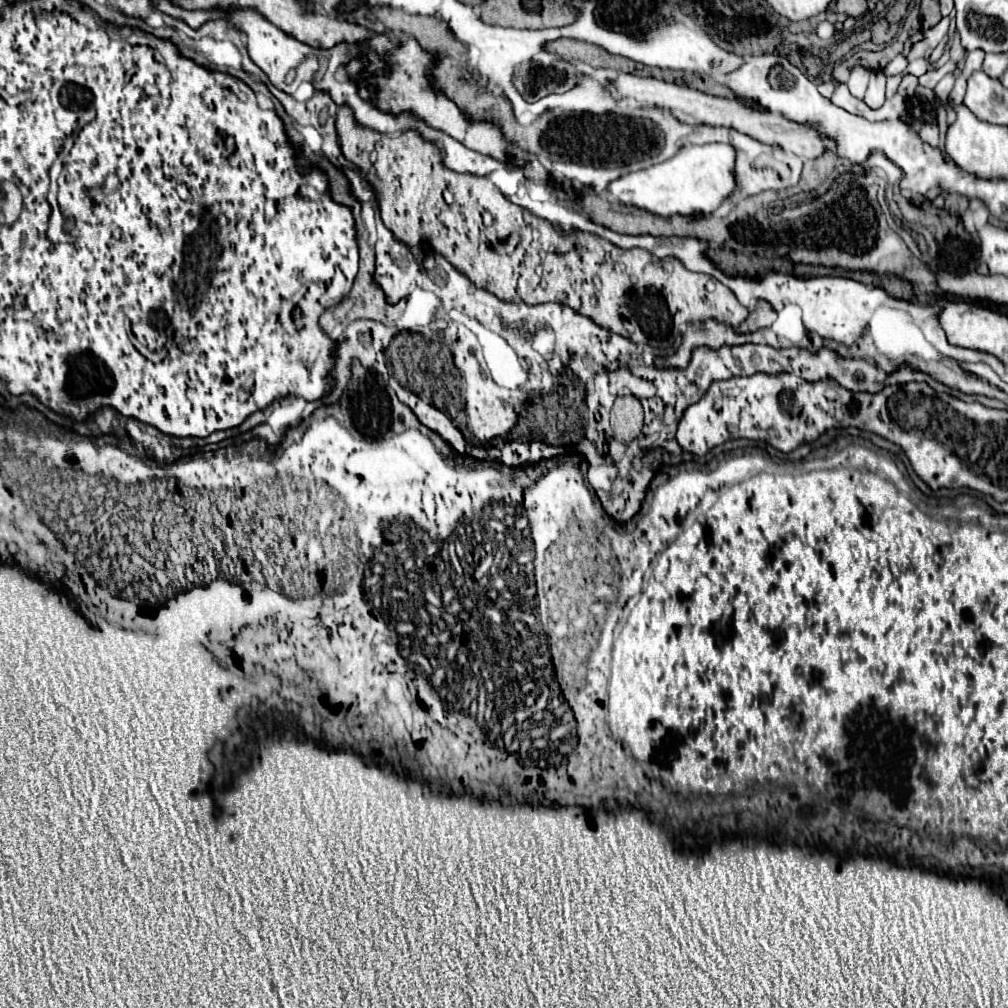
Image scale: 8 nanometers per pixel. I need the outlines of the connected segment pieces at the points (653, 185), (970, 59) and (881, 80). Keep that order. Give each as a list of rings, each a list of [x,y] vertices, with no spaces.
[[[730,144],[686,146],[674,158],[662,164],[622,176],[620,180],[612,182],[608,190],[624,204],[632,204],[660,216],[708,216],[714,214],[722,202],[738,190],[736,150]]]
[[[978,50],[968,52],[968,56],[966,56],[966,66],[964,66],[964,76],[970,76],[972,72],[980,70],[980,68],[982,68],[982,60],[984,60],[984,52],[978,52]]]
[[[870,72],[870,84],[864,102],[871,108],[880,108],[886,100],[886,78],[882,72]]]

